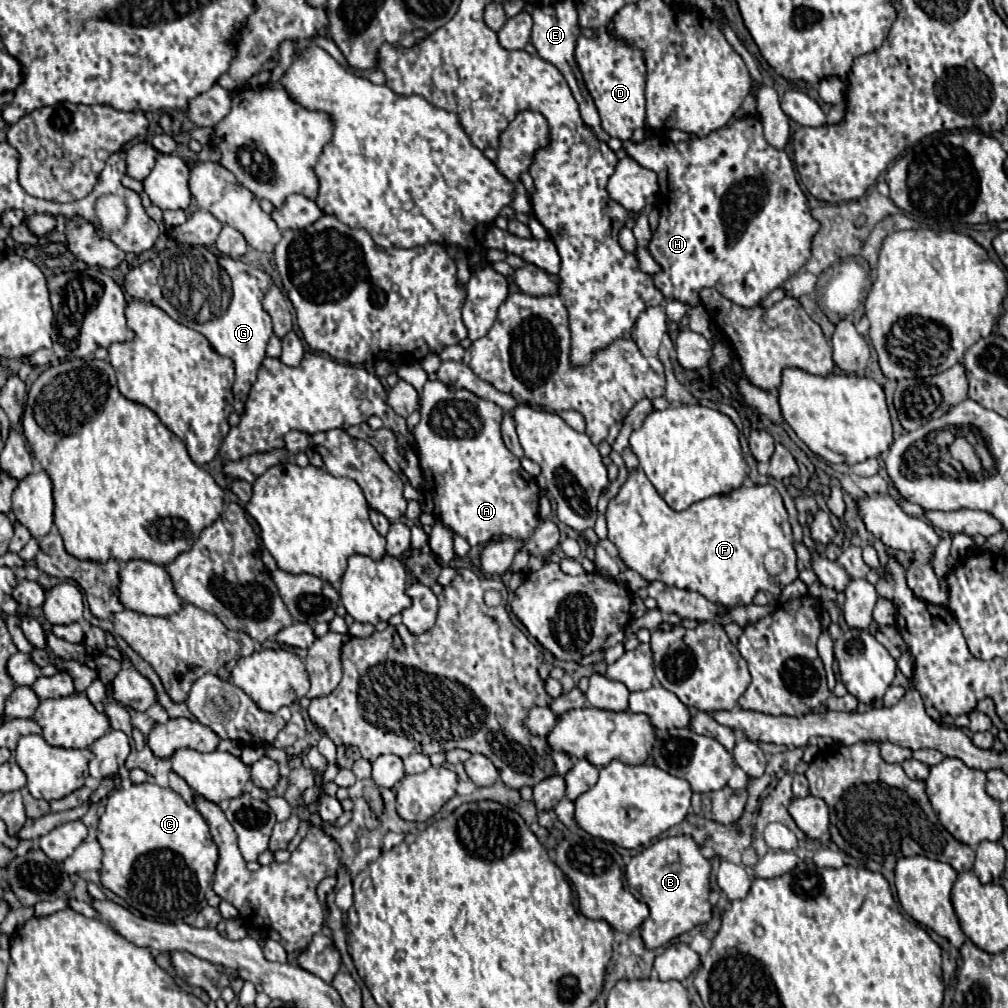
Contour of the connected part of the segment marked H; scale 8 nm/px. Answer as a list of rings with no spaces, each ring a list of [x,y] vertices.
[[[740,118],[724,128],[712,130],[704,138],[684,142],[666,142],[656,134],[646,134],[638,144],[624,140],[622,148],[640,166],[658,174],[660,192],[656,208],[660,212],[660,226],[652,234],[648,250],[662,266],[662,272],[654,276],[654,284],[666,300],[694,304],[702,288],[716,288],[734,304],[754,308],[774,288],[794,276],[810,258],[810,244],[820,222],[810,214],[808,198],[796,182],[786,152],[772,148],[764,140],[760,118]]]

